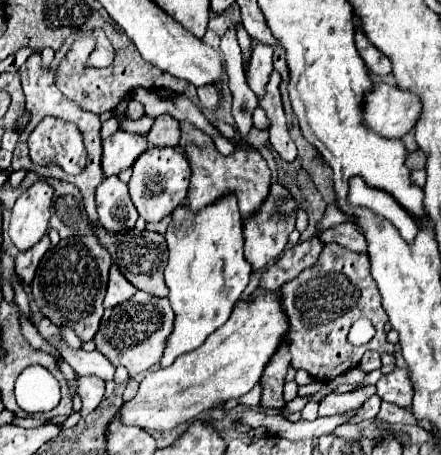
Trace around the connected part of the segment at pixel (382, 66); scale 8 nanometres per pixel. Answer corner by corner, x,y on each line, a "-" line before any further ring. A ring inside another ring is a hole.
356,20
356,34
354,34
354,38
356,38
356,48
358,48
358,52
360,52
366,68
370,72
374,72
378,76
386,76
386,74
392,72
392,62
376,46
372,46
366,40
366,34
360,30
358,20

